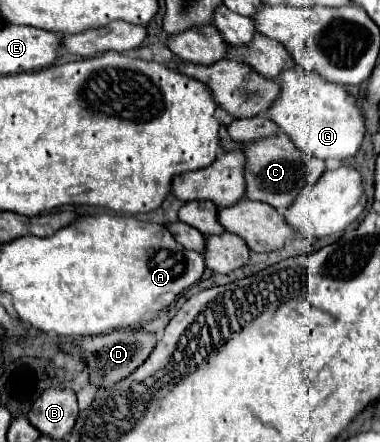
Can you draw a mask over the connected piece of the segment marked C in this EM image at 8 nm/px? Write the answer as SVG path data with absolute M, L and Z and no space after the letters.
M275 133L271 137L245 143L245 159L245 197L251 201L269 203L277 211L289 207L289 203L293 203L293 199L297 199L297 195L309 187L309 183L315 183L325 171L323 161L313 155L305 155L299 147L293 147L285 133Z

